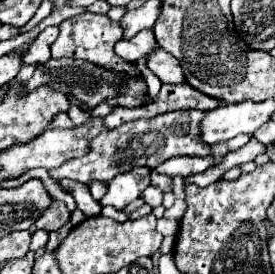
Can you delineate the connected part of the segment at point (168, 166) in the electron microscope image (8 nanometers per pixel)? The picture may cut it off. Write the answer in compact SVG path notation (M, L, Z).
M177 156L177 158L169 158L167 162L159 164L155 170L159 174L167 174L167 176L193 176L193 174L201 174L207 168L211 168L215 162L215 158L205 156L205 158L197 158L197 156Z

